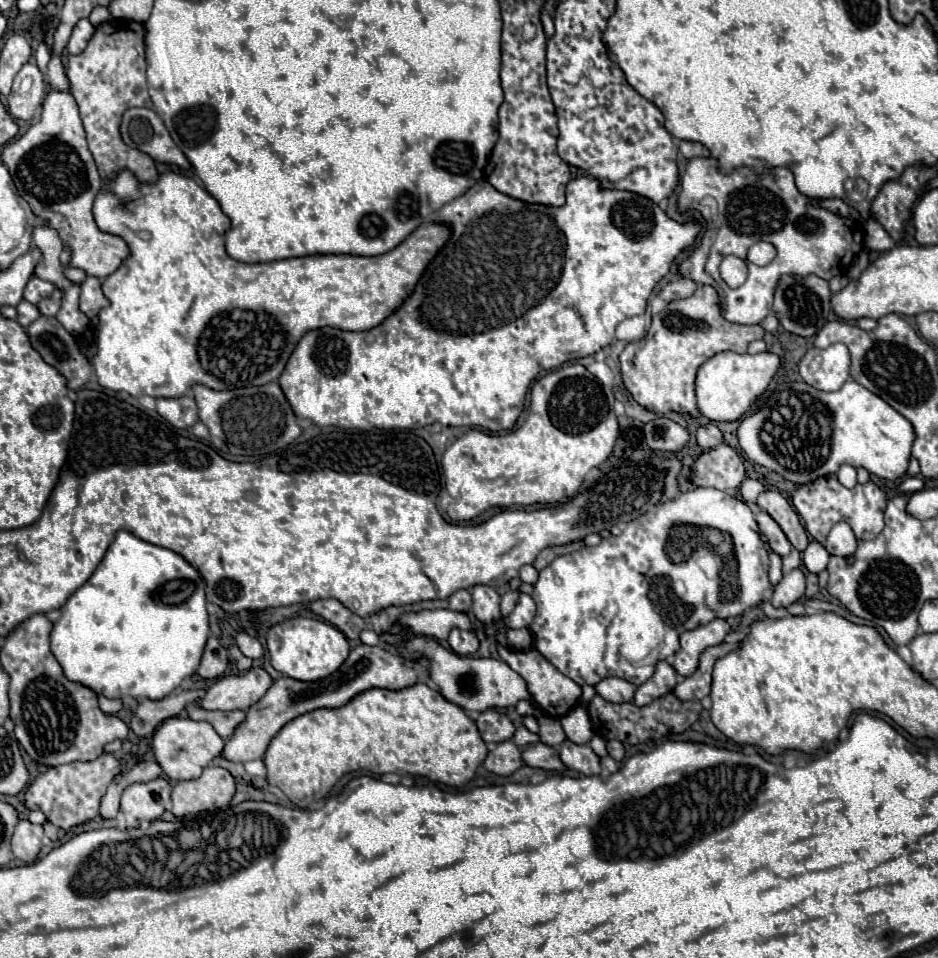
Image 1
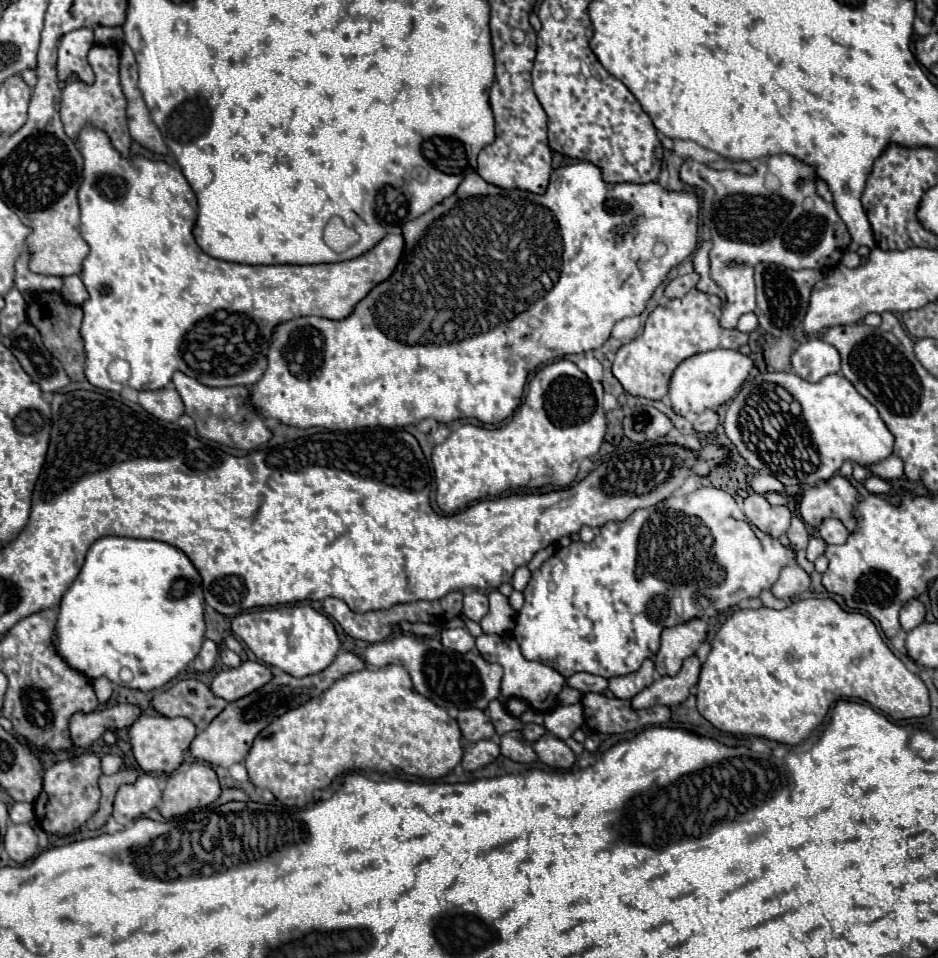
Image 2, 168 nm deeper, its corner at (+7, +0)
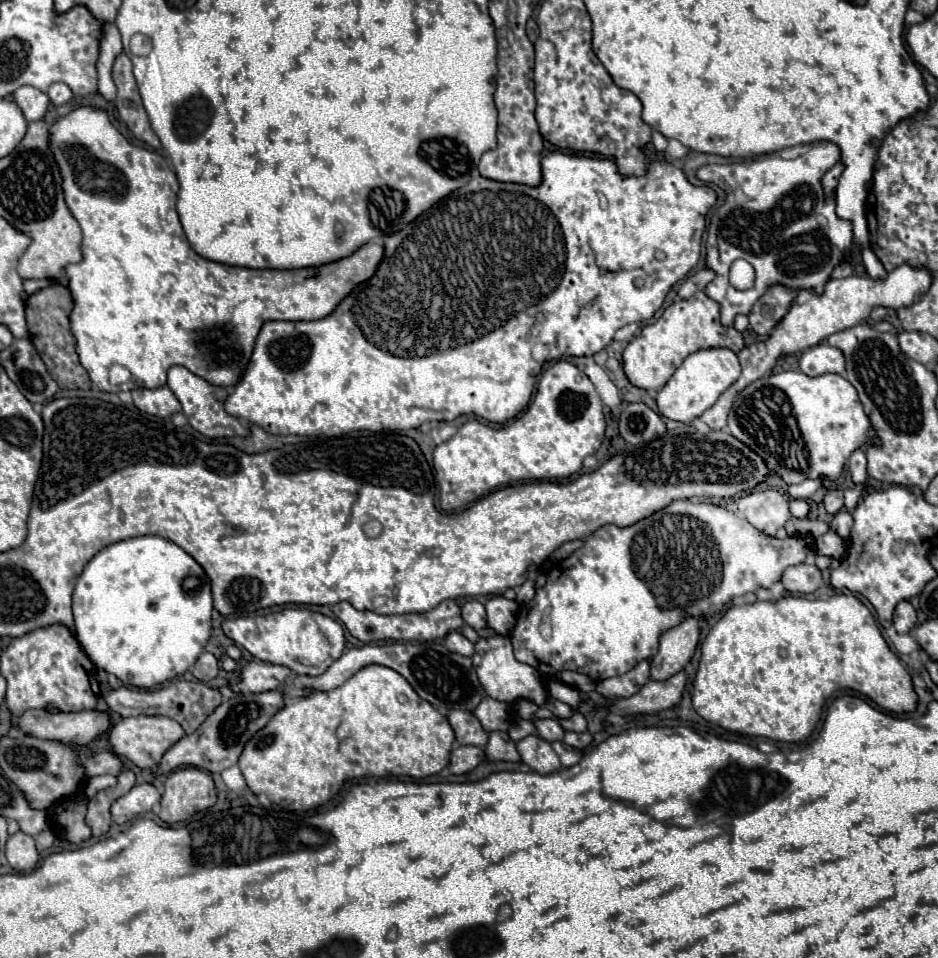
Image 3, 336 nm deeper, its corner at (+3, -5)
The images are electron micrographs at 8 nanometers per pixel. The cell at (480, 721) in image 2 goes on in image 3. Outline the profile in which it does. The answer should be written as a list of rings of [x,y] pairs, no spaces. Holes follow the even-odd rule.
[[[449,710],[447,716],[453,732],[455,732],[455,740],[459,744],[473,744],[483,748],[487,744],[487,732],[481,728],[479,720],[465,710]]]

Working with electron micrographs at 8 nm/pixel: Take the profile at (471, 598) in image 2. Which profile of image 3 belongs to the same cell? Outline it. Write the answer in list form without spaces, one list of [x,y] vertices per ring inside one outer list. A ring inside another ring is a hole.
[[[467,600],[461,608],[461,616],[465,620],[467,626],[471,626],[473,630],[483,630],[487,626],[487,614],[485,614],[485,606],[477,600]]]

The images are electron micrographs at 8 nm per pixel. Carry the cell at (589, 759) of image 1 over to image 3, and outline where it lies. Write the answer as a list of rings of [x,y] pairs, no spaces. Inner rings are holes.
[[[531,734],[529,738],[523,738],[515,746],[521,756],[521,762],[527,764],[537,774],[551,774],[561,768],[561,762],[559,762],[557,754],[553,752],[551,744],[541,740],[535,734]]]

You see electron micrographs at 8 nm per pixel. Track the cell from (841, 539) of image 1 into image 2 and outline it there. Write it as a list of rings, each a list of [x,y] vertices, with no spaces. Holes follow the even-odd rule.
[[[825,519],[819,527],[819,535],[827,545],[843,545],[849,537],[849,531],[845,529],[845,525],[837,519]]]

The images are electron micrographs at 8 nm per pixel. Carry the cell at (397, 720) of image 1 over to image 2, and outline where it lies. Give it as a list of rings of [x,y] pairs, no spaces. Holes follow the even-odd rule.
[[[387,665],[377,671],[351,673],[335,681],[323,695],[275,719],[253,741],[245,767],[255,787],[271,789],[287,807],[305,807],[315,791],[325,789],[343,771],[403,771],[423,779],[445,777],[461,763],[461,739],[457,721],[419,695],[401,665]]]

